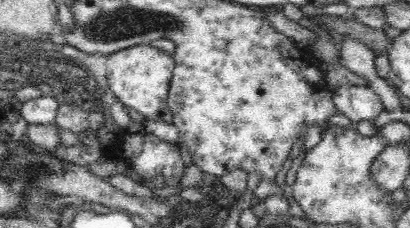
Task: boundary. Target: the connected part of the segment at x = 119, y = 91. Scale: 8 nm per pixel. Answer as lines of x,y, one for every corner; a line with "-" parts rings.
149,44
134,45
108,55
105,69
109,93
123,104
139,112
148,121
173,124
173,113
168,107
168,95
178,58

